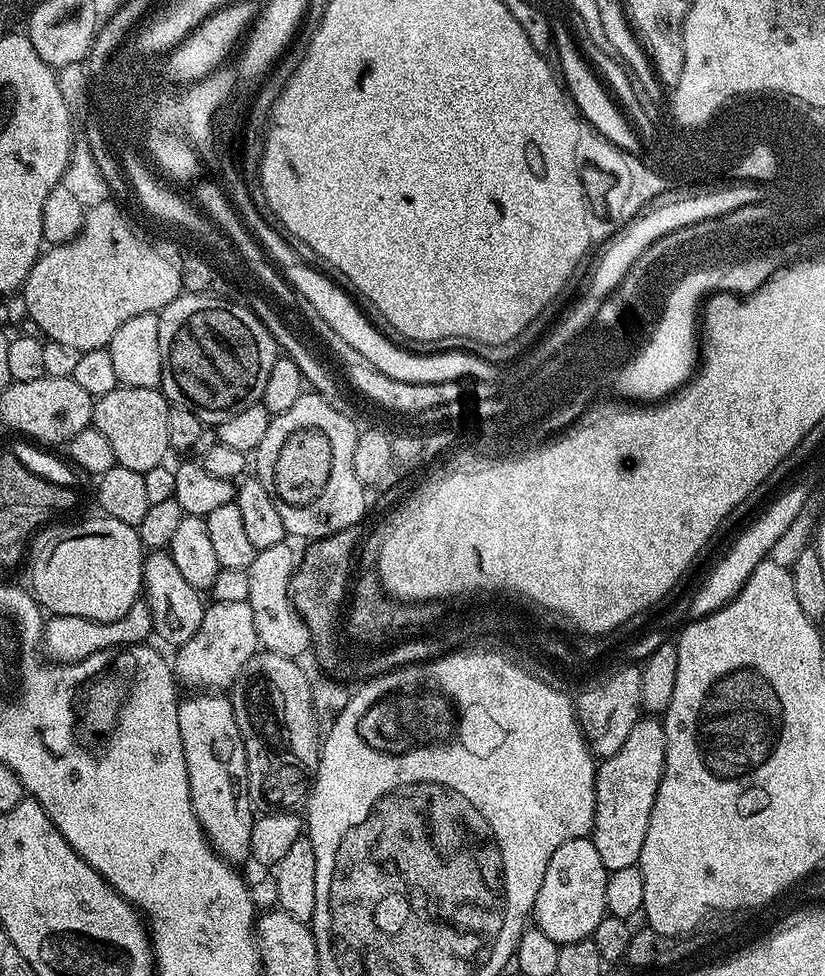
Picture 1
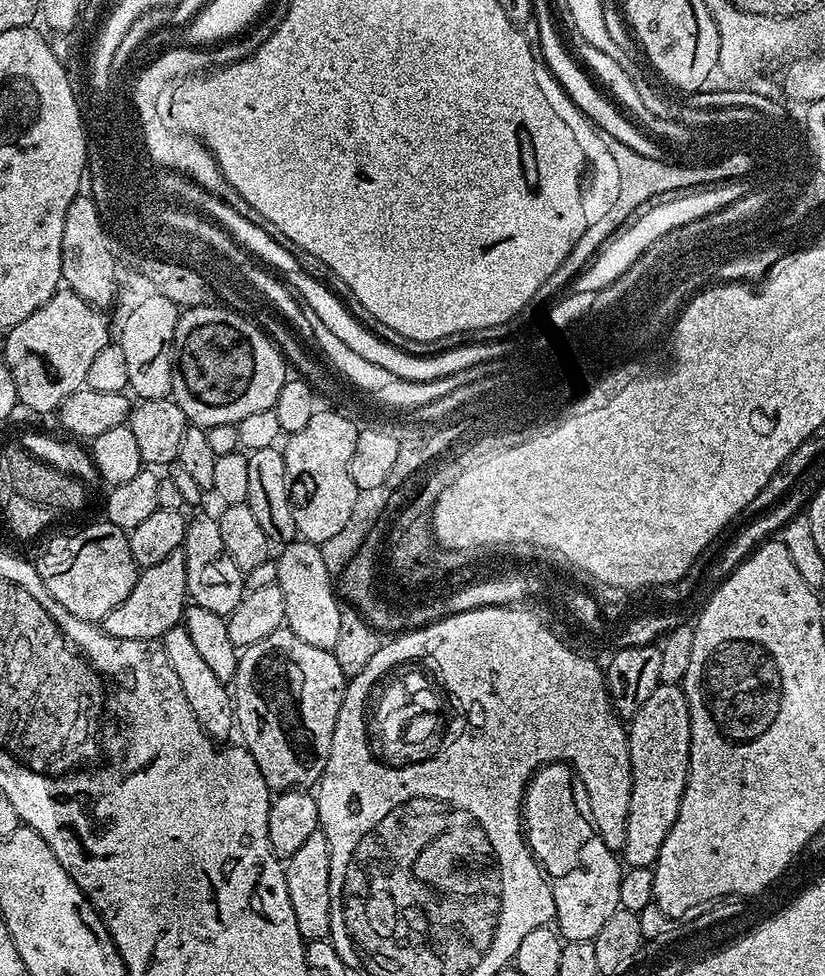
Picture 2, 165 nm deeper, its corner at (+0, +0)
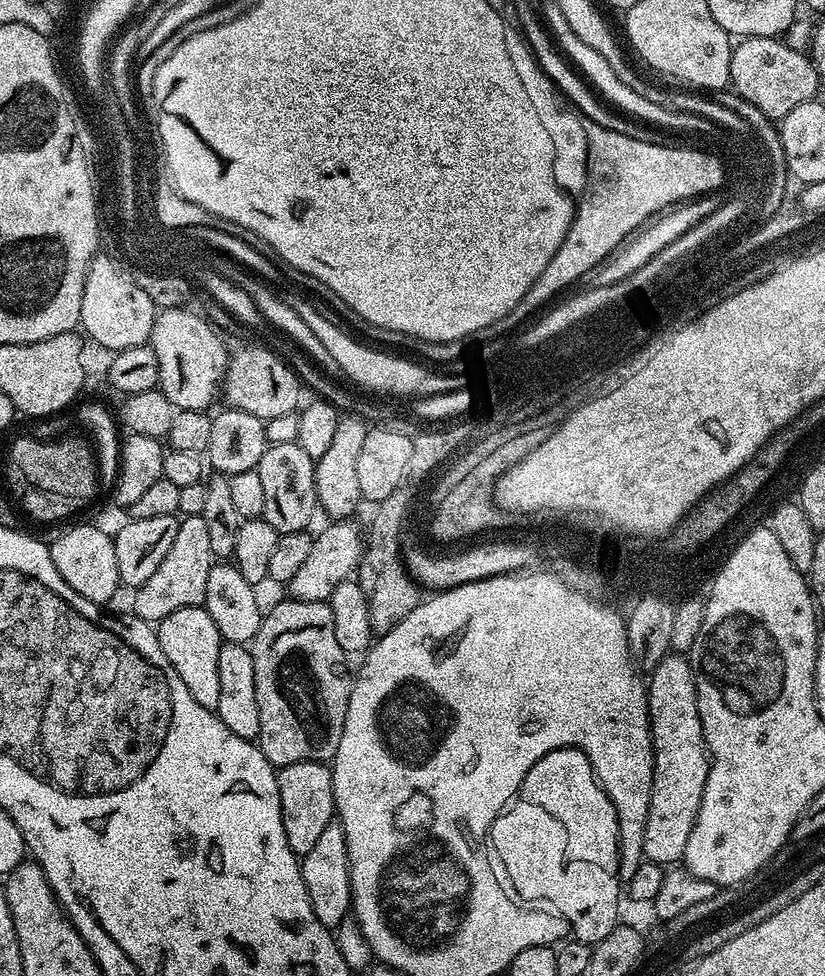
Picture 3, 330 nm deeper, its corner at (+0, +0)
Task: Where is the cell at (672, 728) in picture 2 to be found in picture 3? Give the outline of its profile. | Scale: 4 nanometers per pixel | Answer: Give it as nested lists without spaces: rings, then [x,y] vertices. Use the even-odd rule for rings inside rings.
[[[684,654],[664,656],[662,662],[651,669],[646,687],[654,754],[654,782],[650,794],[650,814],[646,818],[644,859],[661,866],[676,866],[684,859],[686,842],[690,842],[690,830],[698,818],[708,777],[708,748],[704,744],[702,722],[698,718],[698,698],[691,659]]]

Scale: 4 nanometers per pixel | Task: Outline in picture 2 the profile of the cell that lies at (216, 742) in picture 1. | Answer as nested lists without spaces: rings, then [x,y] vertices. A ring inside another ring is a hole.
[[[177,626],[162,637],[162,647],[168,655],[170,666],[174,674],[178,674],[178,682],[182,682],[182,694],[186,694],[186,702],[190,704],[190,710],[194,718],[200,723],[200,728],[205,736],[216,742],[224,742],[228,735],[234,732],[234,696],[229,685],[225,681],[219,680],[214,675],[214,670],[210,670],[210,665],[202,659],[202,654],[194,647],[194,642],[190,642],[190,634],[183,626]]]

